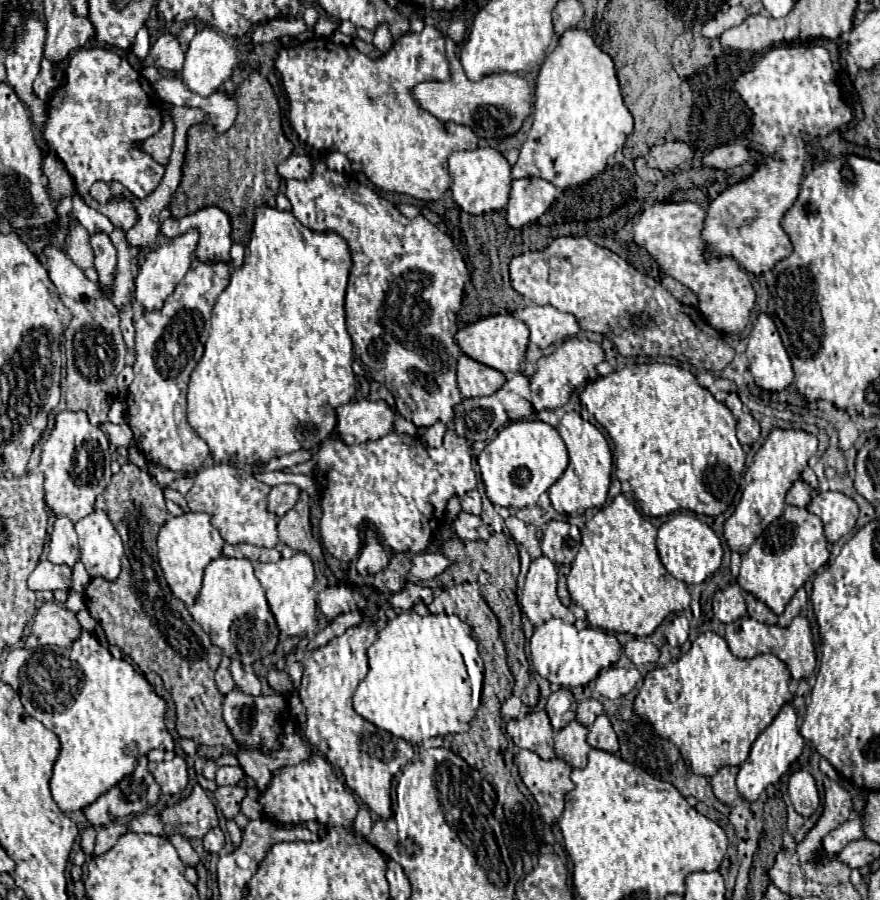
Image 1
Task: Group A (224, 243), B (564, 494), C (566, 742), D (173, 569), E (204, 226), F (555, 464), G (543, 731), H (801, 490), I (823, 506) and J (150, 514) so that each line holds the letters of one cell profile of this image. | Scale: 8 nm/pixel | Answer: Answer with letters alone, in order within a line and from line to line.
A E
B
C
D
F
G
H
I
J

